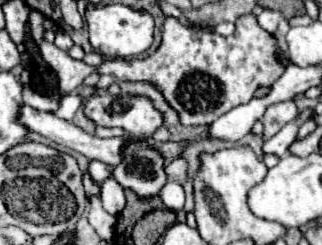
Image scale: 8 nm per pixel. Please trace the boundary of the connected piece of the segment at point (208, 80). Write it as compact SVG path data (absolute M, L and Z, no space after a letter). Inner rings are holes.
M240 16L236 20L236 32L228 38L212 34L208 30L198 30L190 26L182 26L176 18L166 18L164 34L160 48L148 58L132 58L132 60L104 60L100 68L86 66L82 60L56 60L48 62L60 80L60 94L44 98L42 94L31 90L29 84L24 84L22 100L24 104L52 112L58 108L60 96L76 90L82 80L90 72L114 74L118 80L128 82L150 82L156 90L162 92L166 102L178 112L182 126L204 126L226 114L238 104L246 104L252 100L258 88L268 88L282 76L286 62L278 56L278 40L258 26L256 16Z

